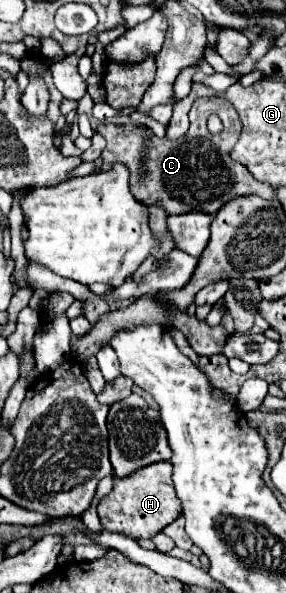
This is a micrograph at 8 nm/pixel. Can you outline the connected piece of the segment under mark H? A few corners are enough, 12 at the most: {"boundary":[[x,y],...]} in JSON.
{"boundary":[[173,464],[113,476],[105,530],[151,538],[181,514]]}

